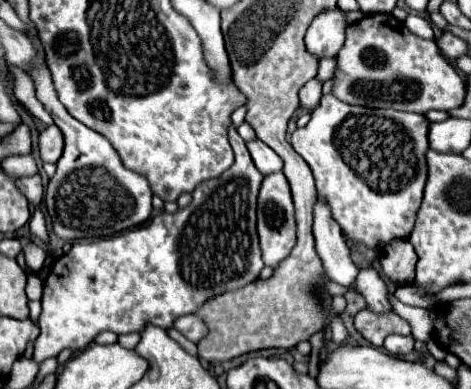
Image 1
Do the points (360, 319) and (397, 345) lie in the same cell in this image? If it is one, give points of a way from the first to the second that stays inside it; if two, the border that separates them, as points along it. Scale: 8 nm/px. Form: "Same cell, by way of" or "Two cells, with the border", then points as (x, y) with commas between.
Two cells, with the border (382, 348), (383, 344), (385, 343), (385, 338), (387, 338), (387, 336), (390, 336), (391, 334), (398, 334), (401, 336), (411, 335)

